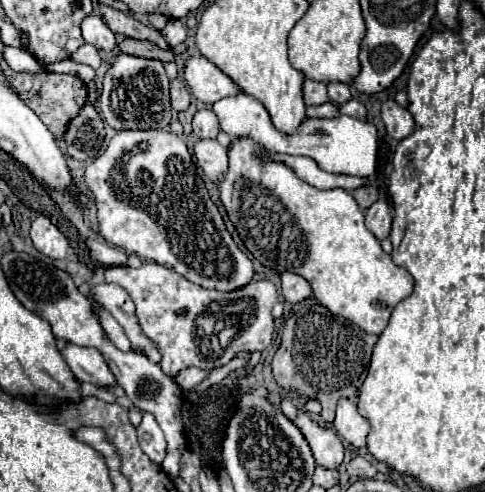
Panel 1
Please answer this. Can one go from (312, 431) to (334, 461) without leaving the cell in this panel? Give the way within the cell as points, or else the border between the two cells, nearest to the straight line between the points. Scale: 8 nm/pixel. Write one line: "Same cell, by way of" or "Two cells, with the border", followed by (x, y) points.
Same cell, by way of (319, 449)

